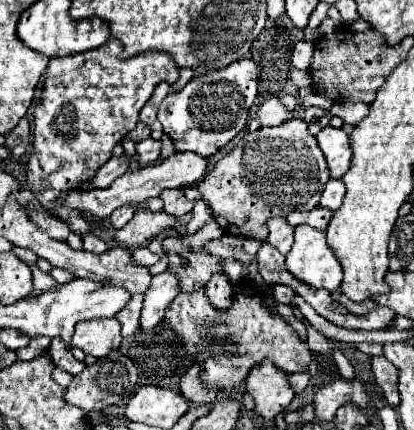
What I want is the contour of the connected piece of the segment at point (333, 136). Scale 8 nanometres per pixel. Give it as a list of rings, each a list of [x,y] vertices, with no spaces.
[[[326,127],[318,135],[318,145],[326,155],[328,167],[330,167],[330,177],[332,179],[342,179],[342,175],[350,167],[352,159],[352,149],[350,149],[350,137],[346,131],[336,129],[336,127]]]

